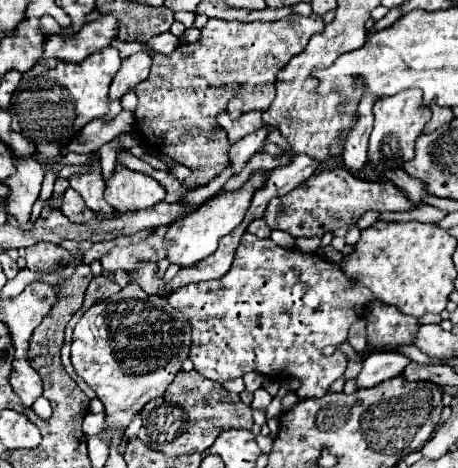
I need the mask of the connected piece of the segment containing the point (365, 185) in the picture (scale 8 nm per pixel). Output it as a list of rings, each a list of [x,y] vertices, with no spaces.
[[[335,166],[321,170],[313,174],[309,180],[301,182],[293,192],[281,198],[273,198],[267,204],[267,210],[263,214],[263,220],[269,228],[285,230],[291,236],[299,238],[323,238],[325,234],[333,234],[339,228],[355,224],[365,212],[407,212],[413,210],[417,204],[413,204],[393,182],[367,182],[357,176],[353,176],[347,168]]]

